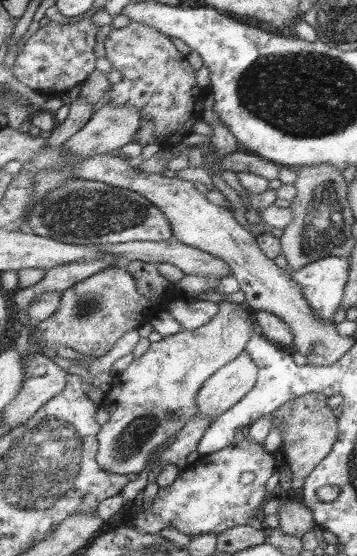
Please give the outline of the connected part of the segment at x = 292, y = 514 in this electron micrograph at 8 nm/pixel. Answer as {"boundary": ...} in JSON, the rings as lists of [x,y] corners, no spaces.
{"boundary":[[[281,498],[282,505],[278,509],[279,528],[284,534],[288,536],[297,536],[302,538],[308,531],[312,530],[314,524],[314,517],[312,510],[304,506],[304,502],[289,502]]]}

